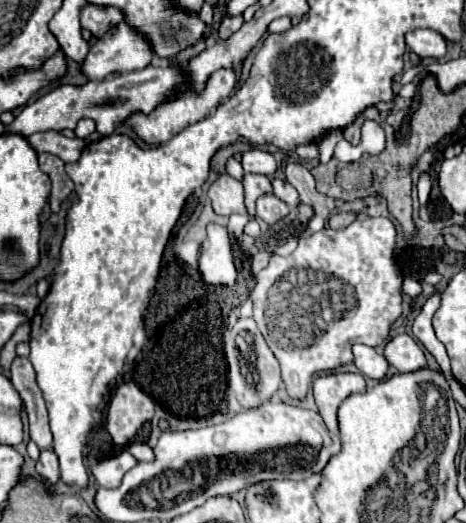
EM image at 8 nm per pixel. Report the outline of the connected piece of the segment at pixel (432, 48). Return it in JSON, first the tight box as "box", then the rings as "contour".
{"box":[406,29,446,59],"contour":[[[416,29],[406,35],[406,45],[422,59],[440,59],[446,55],[446,39],[432,29]]]}

